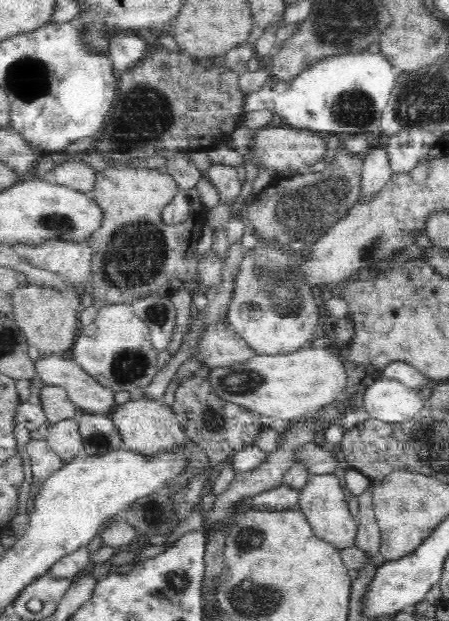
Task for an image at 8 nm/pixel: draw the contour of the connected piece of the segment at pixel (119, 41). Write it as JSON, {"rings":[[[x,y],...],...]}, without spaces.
{"rings":[[[119,31],[108,38],[106,55],[119,72],[129,71],[147,54],[149,44],[138,34]]]}

